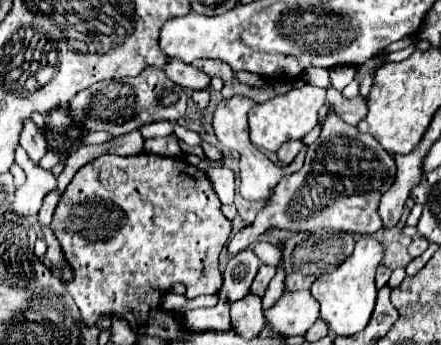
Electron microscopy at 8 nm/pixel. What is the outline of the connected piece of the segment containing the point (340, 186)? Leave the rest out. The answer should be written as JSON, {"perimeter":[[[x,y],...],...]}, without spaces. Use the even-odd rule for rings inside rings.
{"perimeter":[[[331,110],[319,138],[307,148],[303,168],[277,184],[271,202],[257,214],[251,226],[229,240],[227,250],[231,254],[245,250],[267,230],[315,232],[319,228],[333,228],[339,232],[371,236],[383,228],[381,216],[377,216],[381,186],[383,192],[387,192],[393,184],[395,170],[393,156],[389,156],[373,136],[345,124]]]}

